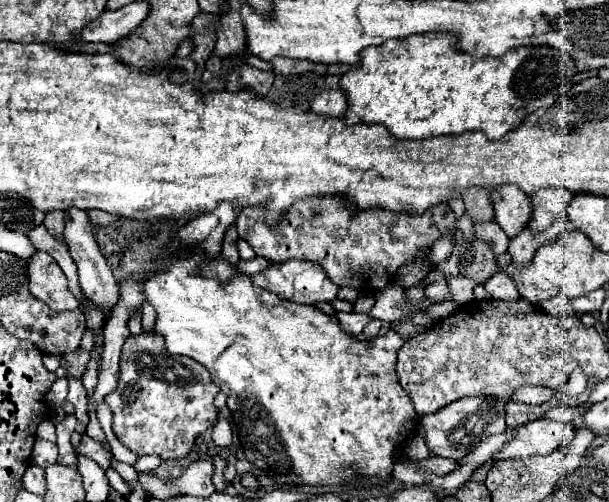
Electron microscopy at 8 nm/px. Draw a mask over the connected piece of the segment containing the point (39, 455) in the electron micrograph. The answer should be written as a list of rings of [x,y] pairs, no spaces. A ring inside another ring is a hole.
[[[38,438],[36,444],[34,444],[34,450],[32,450],[30,464],[46,468],[46,466],[56,464],[56,458],[58,458],[58,446],[52,444],[52,442],[46,442],[46,440]]]

